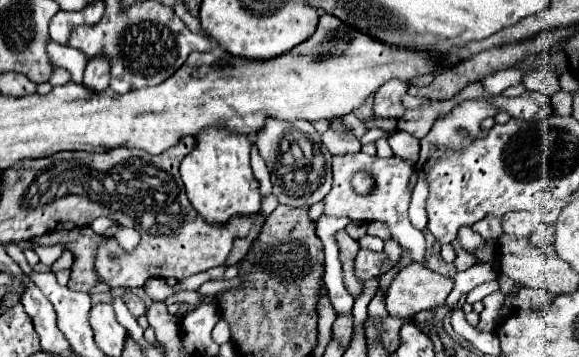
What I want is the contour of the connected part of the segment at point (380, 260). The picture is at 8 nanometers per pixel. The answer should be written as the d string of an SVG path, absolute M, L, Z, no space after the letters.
M361 249L355 259L355 273L359 279L367 281L373 277L379 277L391 269L391 259L385 255L385 251L369 251Z

